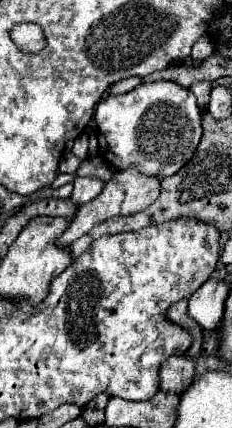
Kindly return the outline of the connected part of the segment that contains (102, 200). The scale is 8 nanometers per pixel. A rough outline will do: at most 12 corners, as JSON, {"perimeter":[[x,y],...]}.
{"perimeter":[[116,172],[82,204],[56,246],[70,246],[112,216],[132,216],[160,194],[160,180]]}

